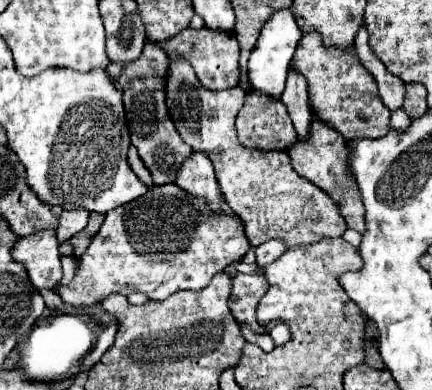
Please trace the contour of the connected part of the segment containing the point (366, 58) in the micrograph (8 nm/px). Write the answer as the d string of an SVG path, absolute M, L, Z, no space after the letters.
M360 27L358 35L356 35L356 53L360 63L364 63L364 67L370 71L370 75L376 79L378 89L380 89L380 97L384 101L384 105L390 111L396 111L402 107L404 103L404 95L406 95L406 87L404 83L386 71L384 63L380 63L380 59L372 53L370 45L368 45L368 33L366 27Z

